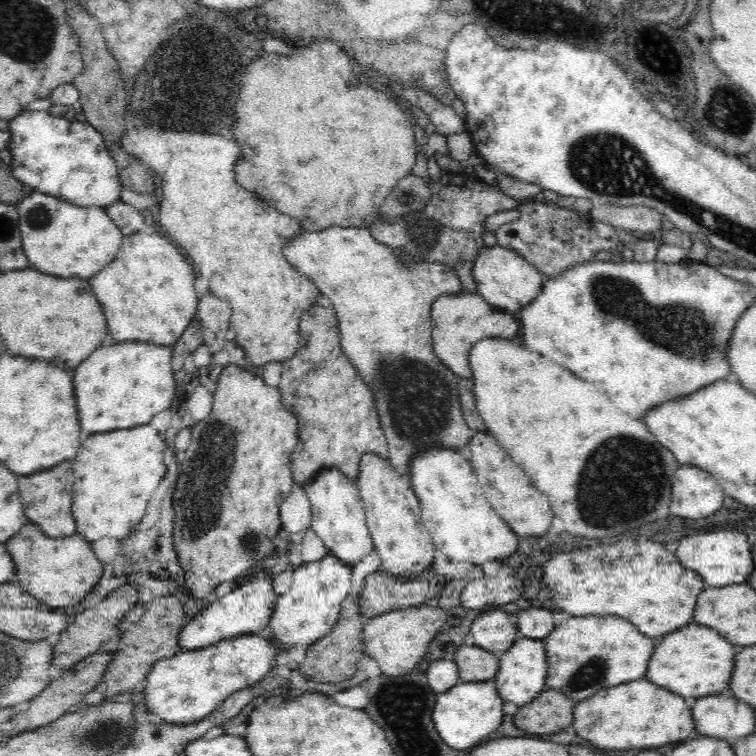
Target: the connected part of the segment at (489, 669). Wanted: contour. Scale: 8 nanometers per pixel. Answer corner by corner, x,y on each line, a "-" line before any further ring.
478,645
458,646
453,661
457,664
462,682
478,682
493,679
498,672
499,655
494,655

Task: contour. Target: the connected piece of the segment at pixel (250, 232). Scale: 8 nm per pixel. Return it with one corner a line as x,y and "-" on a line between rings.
134,127
132,130
126,130
121,136
121,141
124,150
132,153
142,164
146,165
152,172
152,175
157,179
158,193
156,198
159,201
159,212
155,218
160,224
166,228
166,232
170,234
170,238
176,242
176,246
190,258
190,262
198,268
198,272
202,276
208,278
210,282
210,292
216,292
214,296
220,296
220,298
226,298
232,306
231,323
227,330
227,336
230,339
236,339
236,342
244,349
246,358
254,366
264,366
272,361
288,361
296,355
298,347
300,346
301,334
299,324
301,321
302,313
308,310
309,306
326,302
318,287
307,278
306,275
296,270
296,267
292,266
284,254
282,254
282,246
284,242
298,234
300,232
300,224
290,218
288,214
282,214
278,212
276,208
272,208
270,204
262,202
254,192
248,192
244,188
240,188
236,182
234,182
234,162
240,158
240,146
236,146
236,142
228,142
226,138
216,138
216,134
196,134
196,132
176,132
176,130
162,130
162,128
144,128

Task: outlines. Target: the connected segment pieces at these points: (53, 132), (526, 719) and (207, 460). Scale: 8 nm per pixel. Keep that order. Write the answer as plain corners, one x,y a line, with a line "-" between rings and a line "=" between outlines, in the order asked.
24,110
9,121
8,131
11,136
8,149
12,153
12,164
8,167
11,174
29,188
83,207
105,209
121,198
123,183
119,177
119,167
107,149
102,133
87,121
67,120
44,110
=
543,690
533,701
523,704
514,716
514,724
526,734
552,734
572,724
574,704
556,690
=
227,364
220,373
216,390
213,392
213,407
211,412
212,414
209,414
208,418
197,421
192,427
192,443
183,455
188,460
180,460
178,486
175,486
173,494
173,506
176,514
174,516
172,536
174,539
174,551
178,553
178,561
180,561
180,565
186,571
186,591
188,591
188,595
192,595
195,599
204,598
204,596
207,596
207,594
210,594
214,590
214,587
224,582
232,582
236,578
244,576
260,560
264,560
264,558
271,555
271,552
276,550
276,546
272,543
272,537
276,536
280,529
278,508
280,508
282,500
290,496
292,490
292,482
294,480
292,480
292,474
290,474
290,454
294,452
296,440
298,440
296,438
298,422
296,422
296,418
292,418
294,414
290,414
288,410
284,410
284,404
282,404
282,398
280,398
280,389
266,385
262,375
252,374
252,372
242,370
242,367
234,364

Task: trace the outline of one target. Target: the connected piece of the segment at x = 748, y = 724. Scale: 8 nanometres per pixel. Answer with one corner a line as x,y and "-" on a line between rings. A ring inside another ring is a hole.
722,692
695,699
692,718
696,734
731,741
755,732
755,707

